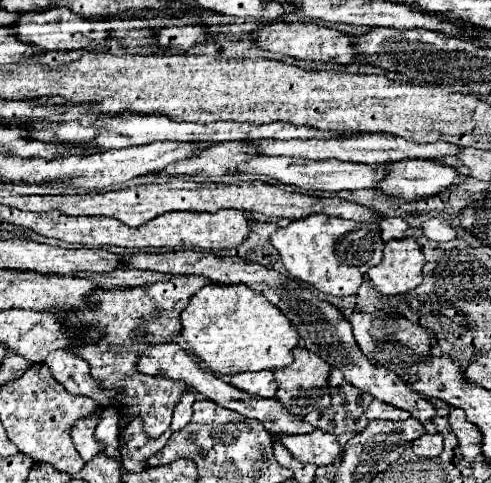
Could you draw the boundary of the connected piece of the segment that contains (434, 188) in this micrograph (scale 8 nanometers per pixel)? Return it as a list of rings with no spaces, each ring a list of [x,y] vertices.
[[[404,159],[400,163],[388,165],[388,175],[380,183],[380,189],[388,195],[402,197],[406,201],[418,201],[418,199],[426,199],[426,197],[456,189],[458,185],[462,185],[462,181],[464,181],[464,177],[460,177],[460,173],[452,171],[452,167],[442,167],[440,163],[426,161],[426,159]]]

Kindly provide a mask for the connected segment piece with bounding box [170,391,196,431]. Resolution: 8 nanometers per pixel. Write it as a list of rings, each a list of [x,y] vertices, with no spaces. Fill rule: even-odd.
[[[186,391],[180,401],[176,403],[176,409],[174,409],[174,417],[172,417],[172,425],[170,425],[170,431],[180,431],[182,427],[186,427],[192,419],[192,405],[194,405],[194,393],[192,391]]]

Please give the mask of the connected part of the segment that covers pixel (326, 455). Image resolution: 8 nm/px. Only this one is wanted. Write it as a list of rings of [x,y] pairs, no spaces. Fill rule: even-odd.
[[[314,429],[308,435],[276,435],[276,439],[292,453],[294,459],[300,459],[300,463],[332,465],[342,459],[336,435],[322,429]]]

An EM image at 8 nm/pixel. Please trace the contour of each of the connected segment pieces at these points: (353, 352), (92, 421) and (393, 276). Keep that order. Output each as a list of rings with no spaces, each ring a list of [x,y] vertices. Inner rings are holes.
[[[202,251],[130,253],[130,255],[124,255],[124,259],[128,259],[128,263],[124,263],[124,269],[150,269],[150,271],[160,271],[160,273],[168,273],[168,275],[202,275],[214,283],[248,285],[254,293],[264,295],[274,307],[278,307],[298,329],[302,345],[308,351],[320,355],[330,367],[338,367],[344,373],[344,379],[348,383],[352,383],[354,387],[372,395],[378,401],[384,401],[388,405],[394,405],[398,409],[408,411],[420,423],[426,423],[436,415],[434,405],[428,399],[424,399],[422,395],[414,393],[396,373],[392,373],[388,369],[374,367],[364,357],[364,353],[358,349],[356,339],[350,329],[350,323],[342,317],[342,313],[332,303],[322,301],[308,285],[300,283],[298,279],[292,279],[288,275],[274,271],[274,269],[262,267],[258,263],[248,263],[240,257],[216,257],[214,253],[202,253]]]
[[[92,415],[88,419],[76,421],[76,425],[72,427],[74,445],[76,445],[76,449],[78,449],[78,453],[80,453],[80,457],[84,461],[90,461],[102,449],[100,443],[96,443],[96,439],[94,439],[94,427],[96,427],[96,423],[98,423],[98,415]]]
[[[394,239],[386,243],[380,265],[368,269],[368,277],[378,293],[400,295],[422,283],[422,265],[424,257],[416,239]]]

